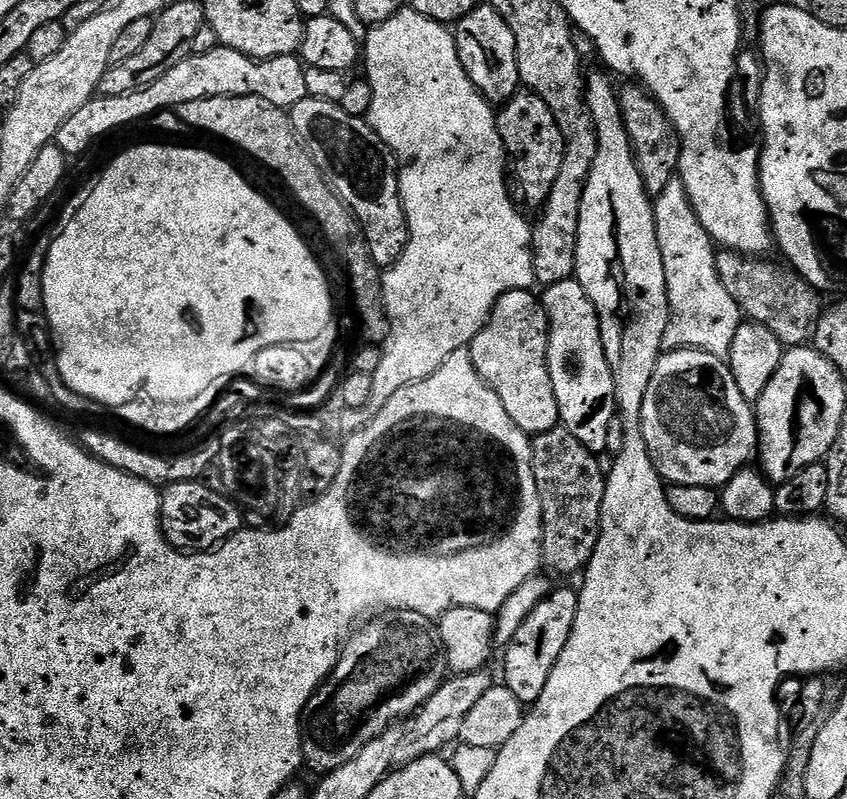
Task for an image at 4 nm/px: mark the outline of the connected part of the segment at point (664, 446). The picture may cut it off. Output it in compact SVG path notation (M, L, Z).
M746 398L741 400L644 400L642 430L648 453L656 463L661 477L668 484L706 486L719 489L728 483L734 473L753 459L758 448L756 413Z

